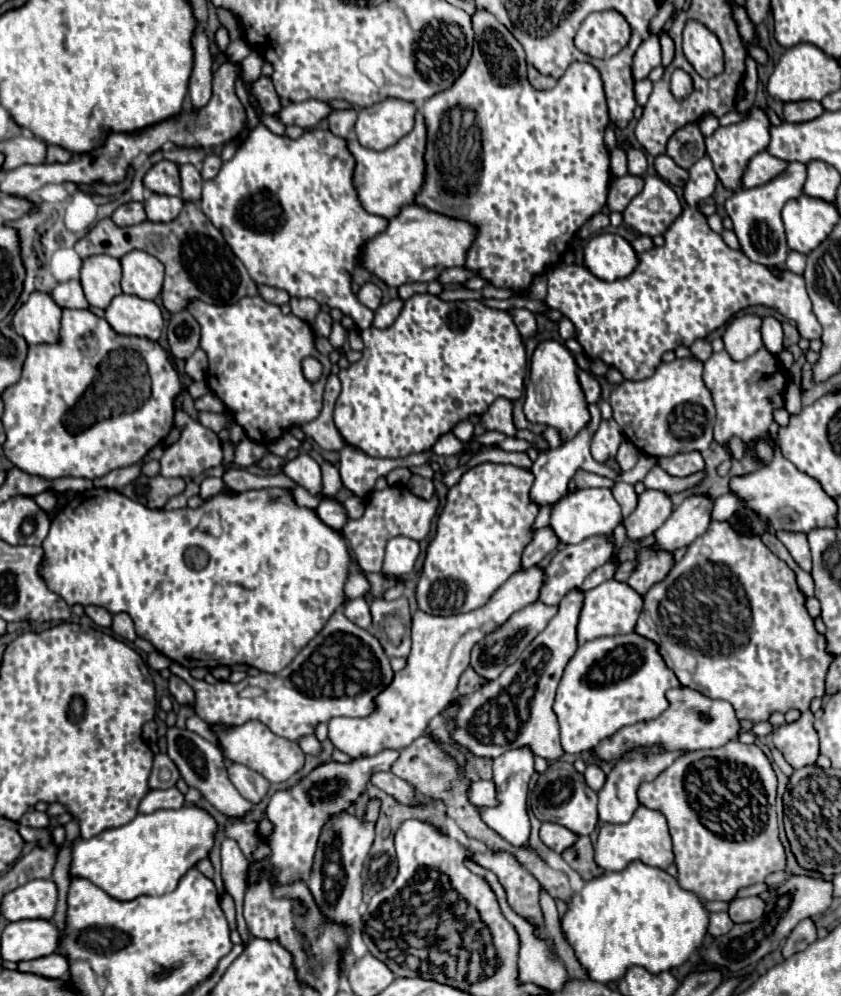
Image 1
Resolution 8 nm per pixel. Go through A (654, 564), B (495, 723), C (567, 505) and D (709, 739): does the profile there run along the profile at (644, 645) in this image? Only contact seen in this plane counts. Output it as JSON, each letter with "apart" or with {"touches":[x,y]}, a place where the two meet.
{"A":"apart","B":{"touches":[554,699]},"C":"apart","D":{"touches":[640,721]}}

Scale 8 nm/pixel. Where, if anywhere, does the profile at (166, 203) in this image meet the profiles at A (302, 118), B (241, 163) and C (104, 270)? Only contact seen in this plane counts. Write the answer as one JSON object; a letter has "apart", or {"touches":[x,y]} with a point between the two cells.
{"A":"apart","B":"apart","C":"apart"}

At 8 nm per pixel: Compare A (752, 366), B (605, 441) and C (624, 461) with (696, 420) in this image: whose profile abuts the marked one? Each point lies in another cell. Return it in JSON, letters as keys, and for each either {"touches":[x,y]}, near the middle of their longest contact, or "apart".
{"A":{"touches":[711,399]},"B":{"touches":[620,428]},"C":{"touches":[633,445]}}

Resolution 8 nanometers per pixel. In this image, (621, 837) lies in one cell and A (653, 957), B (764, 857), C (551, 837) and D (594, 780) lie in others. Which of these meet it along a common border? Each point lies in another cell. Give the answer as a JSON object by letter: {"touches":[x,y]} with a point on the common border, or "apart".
{"A":{"touches":[641,861]},"B":{"touches":[667,827]},"C":"apart","D":"apart"}

